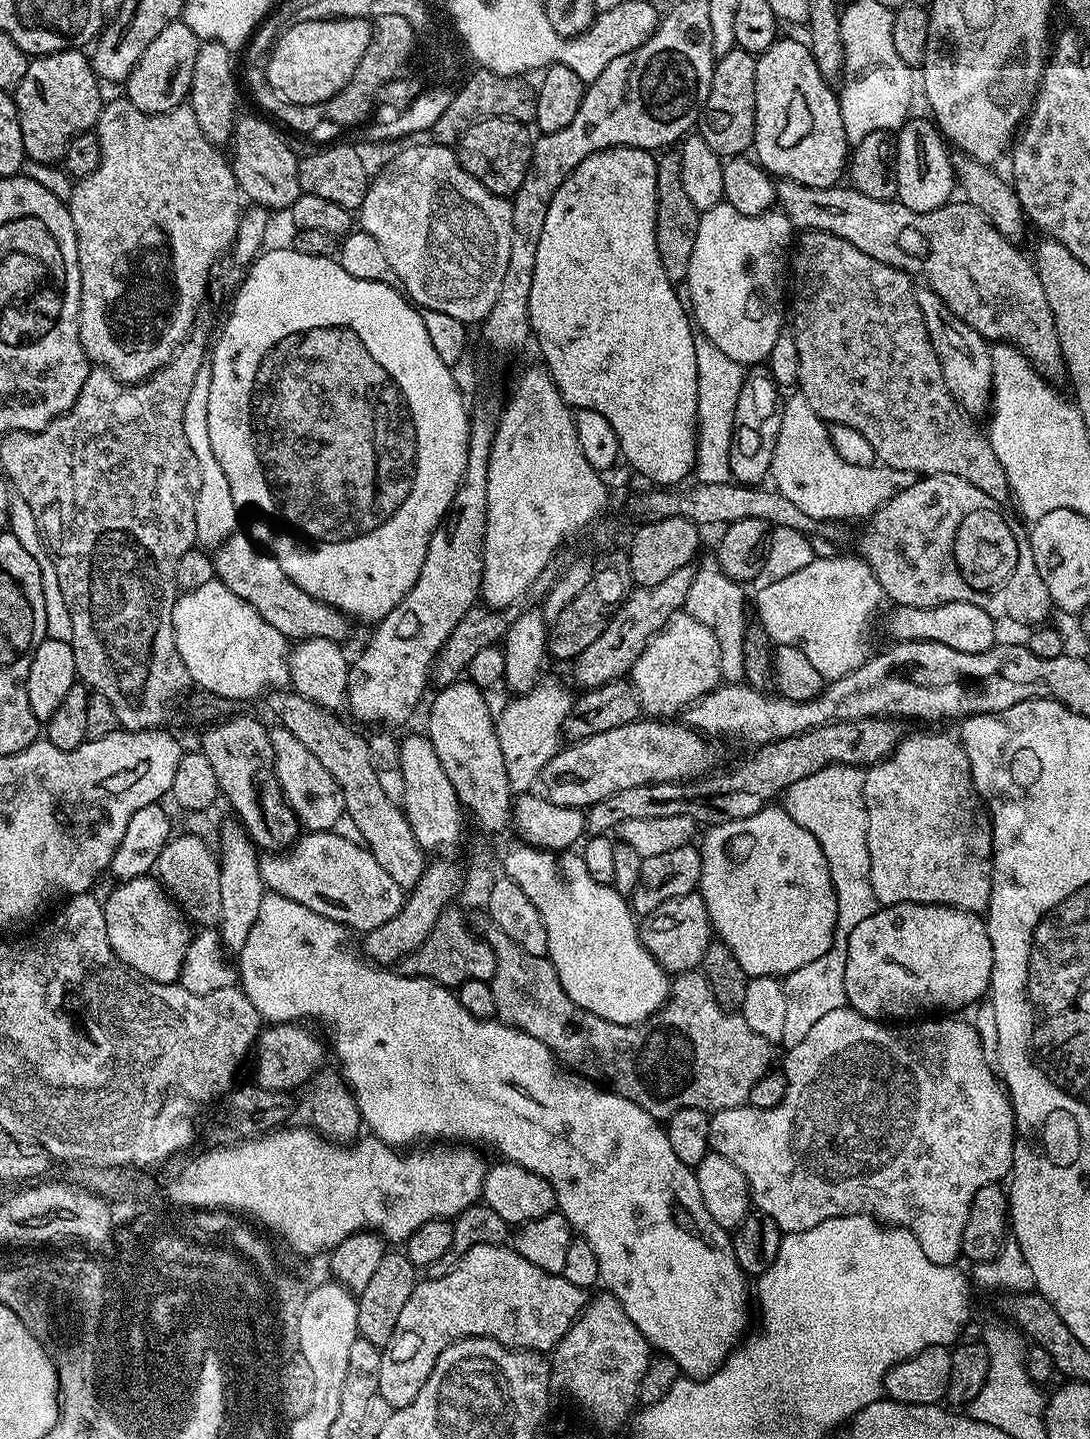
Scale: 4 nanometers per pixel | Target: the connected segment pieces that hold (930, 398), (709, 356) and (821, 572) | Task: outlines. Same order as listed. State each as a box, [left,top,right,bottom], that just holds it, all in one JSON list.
[[790,232,1010,505],[693,330,745,484],[754,554,886,681]]

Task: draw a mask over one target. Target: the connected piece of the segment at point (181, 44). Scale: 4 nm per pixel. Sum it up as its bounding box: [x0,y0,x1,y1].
[127,19,201,114]

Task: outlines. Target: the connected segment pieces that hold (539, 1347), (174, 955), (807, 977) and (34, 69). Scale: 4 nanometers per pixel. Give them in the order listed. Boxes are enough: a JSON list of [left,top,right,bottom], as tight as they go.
[[378,1244,586,1409],[102,875,190,984],[782,948,847,1049],[14,48,101,164]]

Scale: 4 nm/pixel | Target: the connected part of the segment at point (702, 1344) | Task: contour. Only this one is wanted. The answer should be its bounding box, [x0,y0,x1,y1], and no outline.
[238,895,750,1378]

